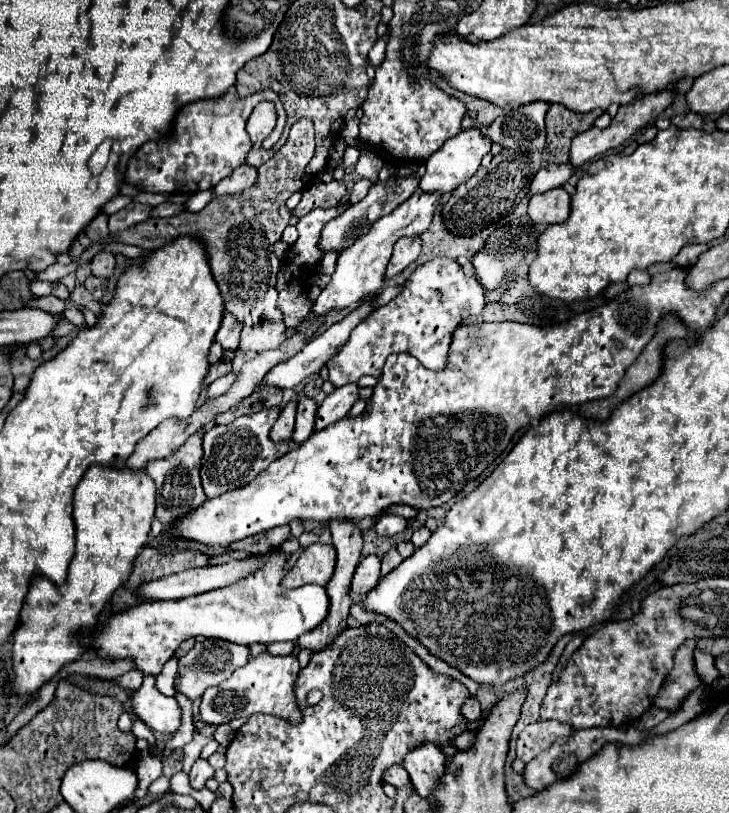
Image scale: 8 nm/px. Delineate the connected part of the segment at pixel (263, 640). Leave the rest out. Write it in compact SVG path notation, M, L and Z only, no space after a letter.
M276 550L262 554L260 556L264 560L264 564L252 572L252 576L238 580L238 584L228 584L224 588L216 588L212 592L204 592L200 596L190 596L184 600L168 600L168 602L142 602L138 606L132 606L124 612L112 612L102 620L102 626L92 630L92 638L90 638L90 648L106 660L122 660L122 658L130 658L136 664L136 670L140 670L142 674L150 674L150 676L158 676L162 666L170 660L170 656L176 652L176 648L180 646L182 640L188 638L196 638L196 636L204 636L204 638L218 638L218 640L226 640L232 644L272 644L278 640L292 640L296 642L304 632L316 628L316 624L320 624L326 614L328 614L328 596L326 590L318 584L306 584L300 586L296 590L286 590L280 588L280 580L282 580L282 572L286 572L286 556L276 556Z

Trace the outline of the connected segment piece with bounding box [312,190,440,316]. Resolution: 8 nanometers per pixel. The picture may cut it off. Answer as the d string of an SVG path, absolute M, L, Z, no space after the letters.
M420 190L414 192L406 202L396 206L394 212L376 220L370 226L370 230L364 236L360 236L352 246L342 250L338 256L338 262L336 262L336 272L332 274L330 284L316 298L312 312L318 316L324 316L336 308L346 308L354 302L364 300L364 296L382 290L384 288L384 270L392 256L392 246L402 236L420 236L430 226L434 210L438 206L438 200L440 200L440 192L420 192Z

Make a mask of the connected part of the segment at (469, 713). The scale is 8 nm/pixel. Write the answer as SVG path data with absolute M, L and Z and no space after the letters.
M471 695L462 705L461 712L469 722L478 722L481 719L481 707L476 696Z

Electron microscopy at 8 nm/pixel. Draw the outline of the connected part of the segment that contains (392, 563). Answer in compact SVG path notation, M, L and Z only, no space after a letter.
M392 548L392 550L382 558L382 576L386 576L388 572L392 572L396 566L400 566L400 562L402 562L402 558L400 558L398 550Z

